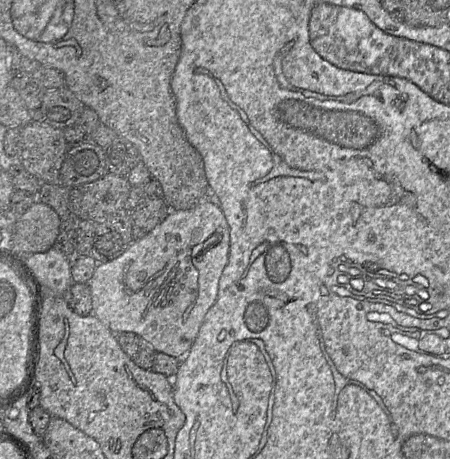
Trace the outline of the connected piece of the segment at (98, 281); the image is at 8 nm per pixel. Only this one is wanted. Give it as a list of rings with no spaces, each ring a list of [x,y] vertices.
[[[205,199],[191,209],[170,210],[163,222],[143,238],[134,240],[121,256],[110,262],[97,264],[94,274],[88,283],[92,295],[92,313],[113,333],[134,333],[150,344],[156,352],[161,352],[174,358],[187,355],[198,335],[206,313],[216,301],[218,284],[221,274],[228,262],[229,249],[229,225],[219,206],[216,206],[209,200]]]

